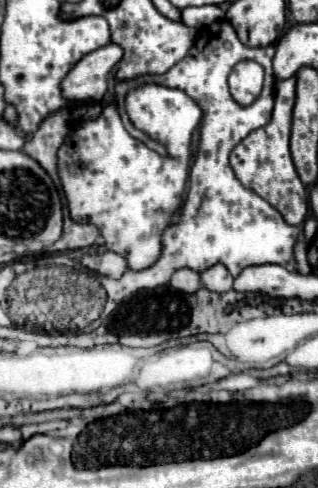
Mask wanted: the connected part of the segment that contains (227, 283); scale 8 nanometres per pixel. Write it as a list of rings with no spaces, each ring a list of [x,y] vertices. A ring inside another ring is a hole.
[[[221,264],[201,272],[201,284],[213,292],[229,292],[233,288],[233,276]]]

